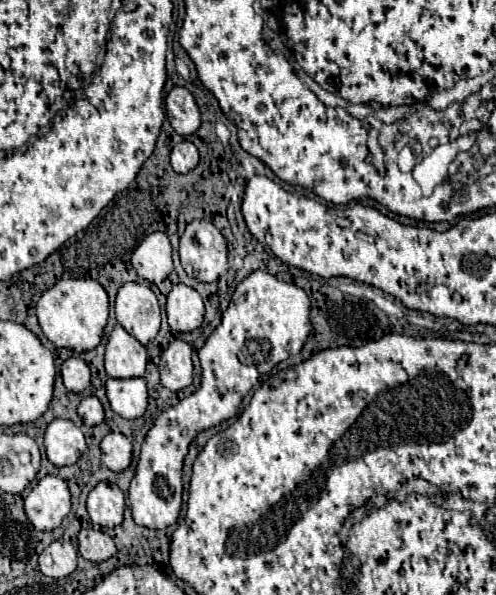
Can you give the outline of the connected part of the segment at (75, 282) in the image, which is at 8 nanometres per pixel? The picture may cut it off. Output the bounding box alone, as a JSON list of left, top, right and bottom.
[37,278,109,352]

